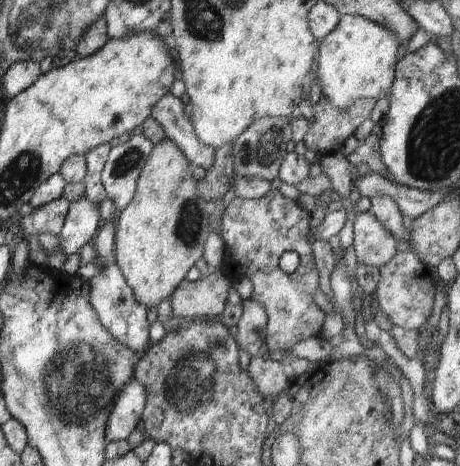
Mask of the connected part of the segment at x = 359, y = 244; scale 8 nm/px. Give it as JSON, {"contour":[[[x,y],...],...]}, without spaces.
{"contour":[[[357,212],[354,222],[354,242],[355,255],[358,263],[381,268],[389,263],[393,256],[397,253],[395,245],[398,239],[381,225],[381,222],[369,212]]]}

